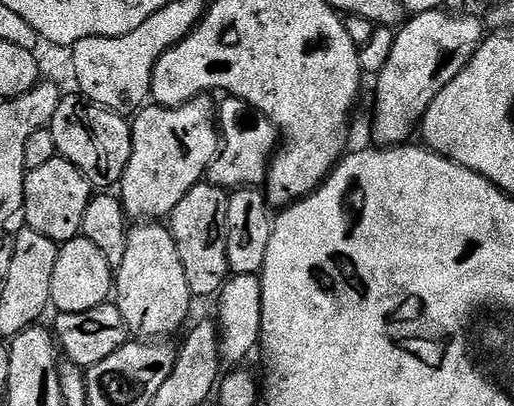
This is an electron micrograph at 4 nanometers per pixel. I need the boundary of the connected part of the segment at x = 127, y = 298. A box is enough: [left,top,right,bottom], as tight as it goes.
[114,222,194,338]

